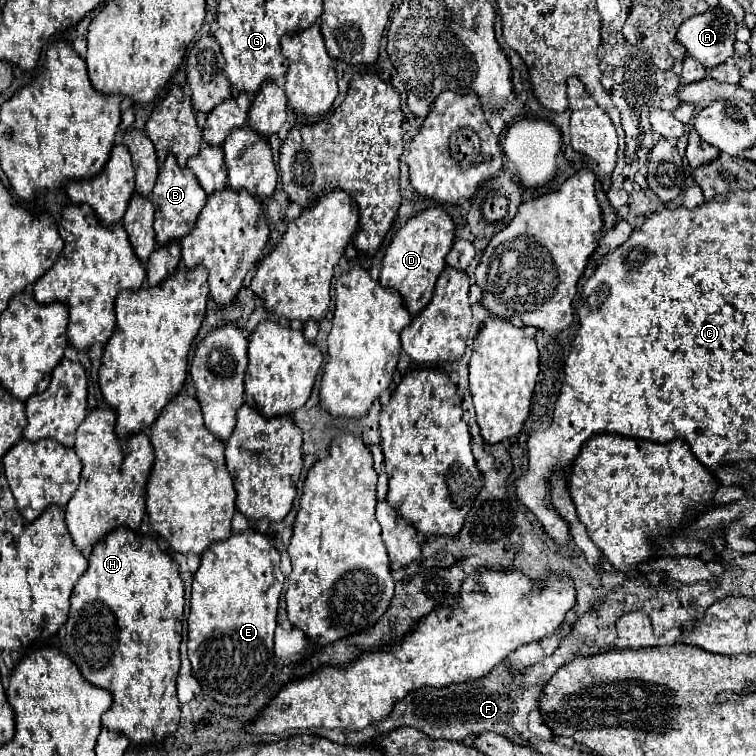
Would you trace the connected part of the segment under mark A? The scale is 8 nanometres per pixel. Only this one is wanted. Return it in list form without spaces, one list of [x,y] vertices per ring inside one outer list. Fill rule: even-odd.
[[[705,12],[681,24],[677,40],[687,48],[687,54],[697,58],[705,68],[715,68],[735,56],[735,18],[725,12]]]

